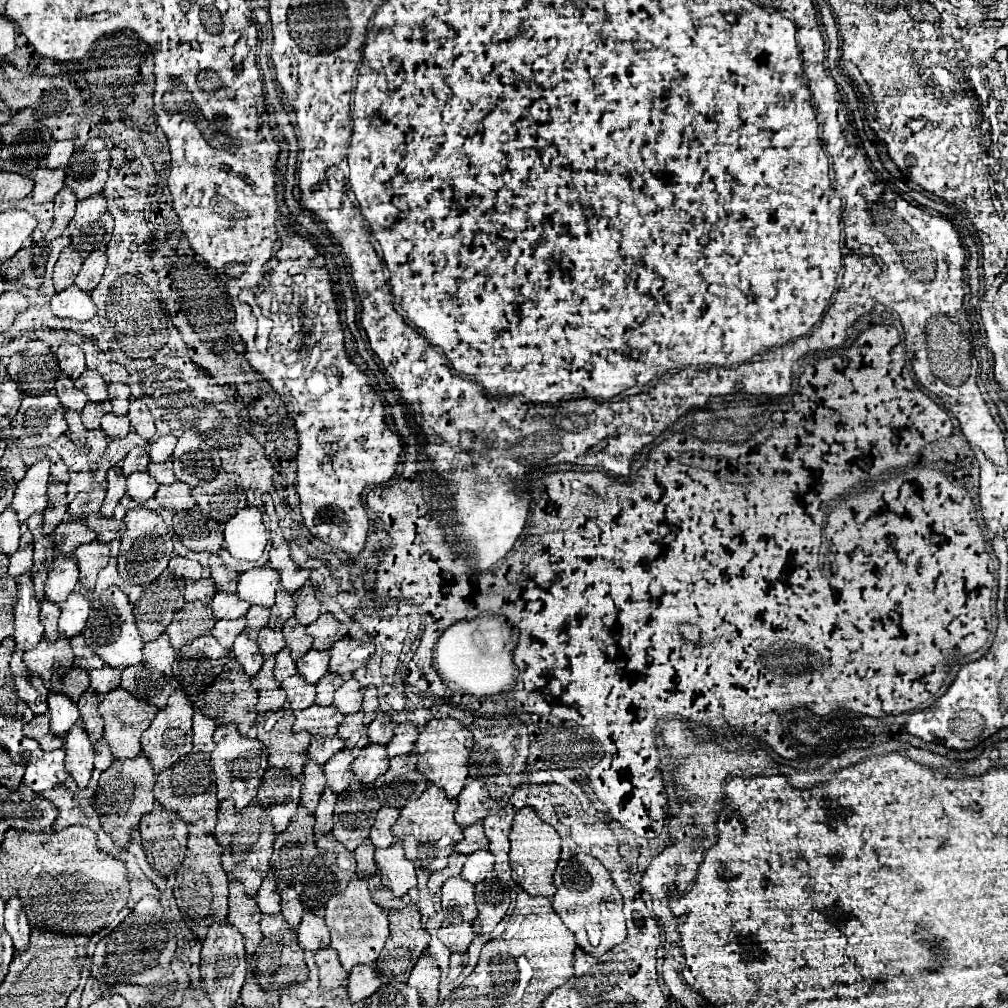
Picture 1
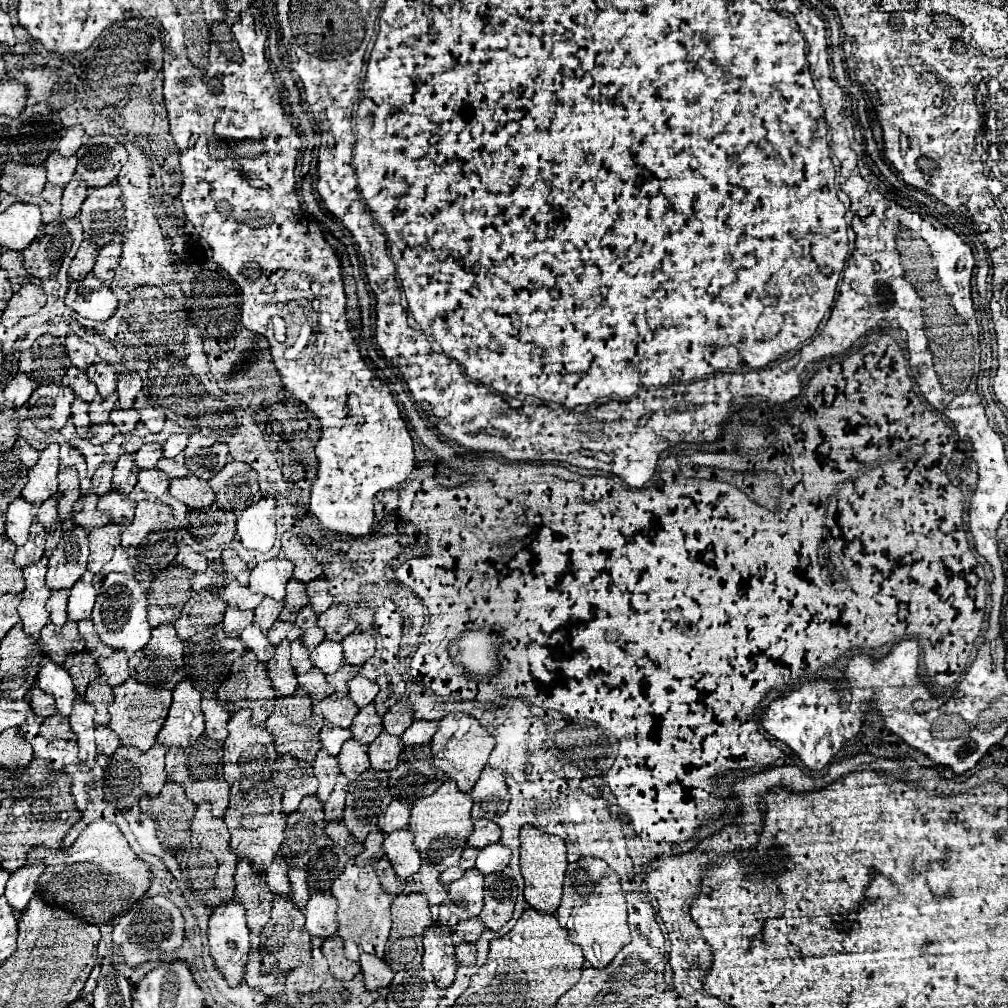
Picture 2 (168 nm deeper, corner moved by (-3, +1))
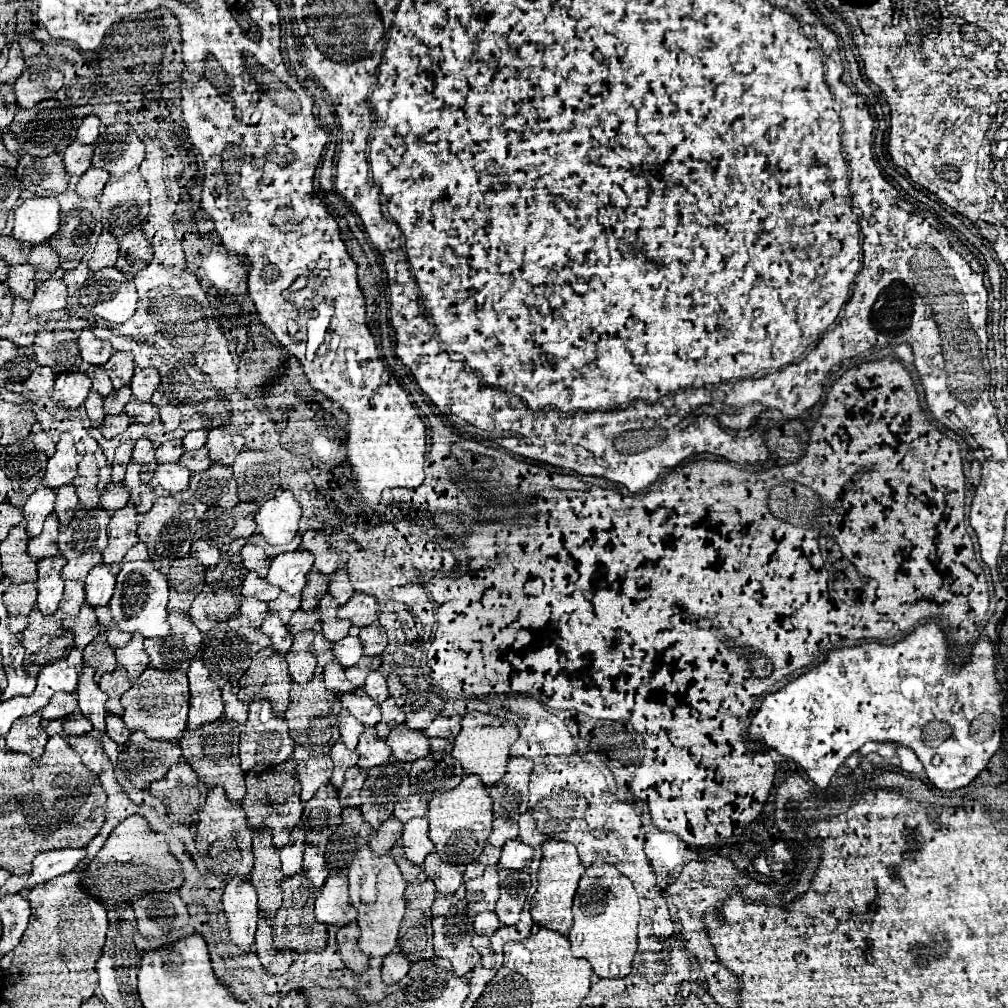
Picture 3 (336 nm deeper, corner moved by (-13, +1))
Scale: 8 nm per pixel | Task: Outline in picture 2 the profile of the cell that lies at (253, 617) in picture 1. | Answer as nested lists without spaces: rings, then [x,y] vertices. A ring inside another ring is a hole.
[[[265,597],[261,605],[255,609],[255,623],[259,623],[261,629],[267,633],[271,625],[277,621],[281,609],[283,609],[283,601],[273,601],[271,597]]]

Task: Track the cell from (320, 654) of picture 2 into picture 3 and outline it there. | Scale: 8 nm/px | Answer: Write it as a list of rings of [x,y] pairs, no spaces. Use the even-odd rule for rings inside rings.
[[[347,635],[347,637],[343,637],[341,641],[333,643],[331,649],[333,649],[335,661],[339,661],[343,667],[355,665],[355,663],[361,659],[361,655],[363,655],[363,645],[361,645],[361,641],[359,641],[357,637],[353,637],[353,635]]]

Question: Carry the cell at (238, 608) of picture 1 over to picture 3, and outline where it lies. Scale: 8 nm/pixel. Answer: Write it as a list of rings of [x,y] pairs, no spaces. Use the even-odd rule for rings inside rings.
[[[249,573],[243,581],[243,587],[241,587],[241,595],[243,597],[255,597],[259,601],[273,601],[281,591],[267,585],[265,579],[257,577],[257,573]]]

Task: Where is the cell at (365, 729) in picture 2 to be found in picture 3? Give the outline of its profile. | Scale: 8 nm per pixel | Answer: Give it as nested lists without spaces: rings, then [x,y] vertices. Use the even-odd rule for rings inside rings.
[[[389,697],[387,701],[383,701],[383,703],[381,703],[381,715],[383,715],[383,717],[381,717],[381,721],[375,725],[375,729],[377,729],[377,735],[379,735],[381,739],[387,739],[389,731],[403,723],[405,713],[403,713],[403,709],[401,709],[401,707],[397,707],[395,699],[393,699],[393,697]]]

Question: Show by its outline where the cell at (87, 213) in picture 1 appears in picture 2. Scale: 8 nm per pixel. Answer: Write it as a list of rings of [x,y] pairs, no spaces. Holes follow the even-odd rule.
[[[119,183],[89,189],[89,195],[81,205],[79,219],[85,237],[91,237],[99,247],[107,245],[109,241],[121,243],[127,221],[123,207],[123,191]]]

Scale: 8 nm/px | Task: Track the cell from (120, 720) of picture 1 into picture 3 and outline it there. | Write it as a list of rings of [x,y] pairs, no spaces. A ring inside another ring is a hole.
[[[147,667],[141,677],[135,679],[131,689],[121,697],[121,705],[125,709],[123,723],[129,731],[143,731],[149,739],[175,739],[187,721],[189,709],[189,685],[187,673],[161,673],[157,669]]]

